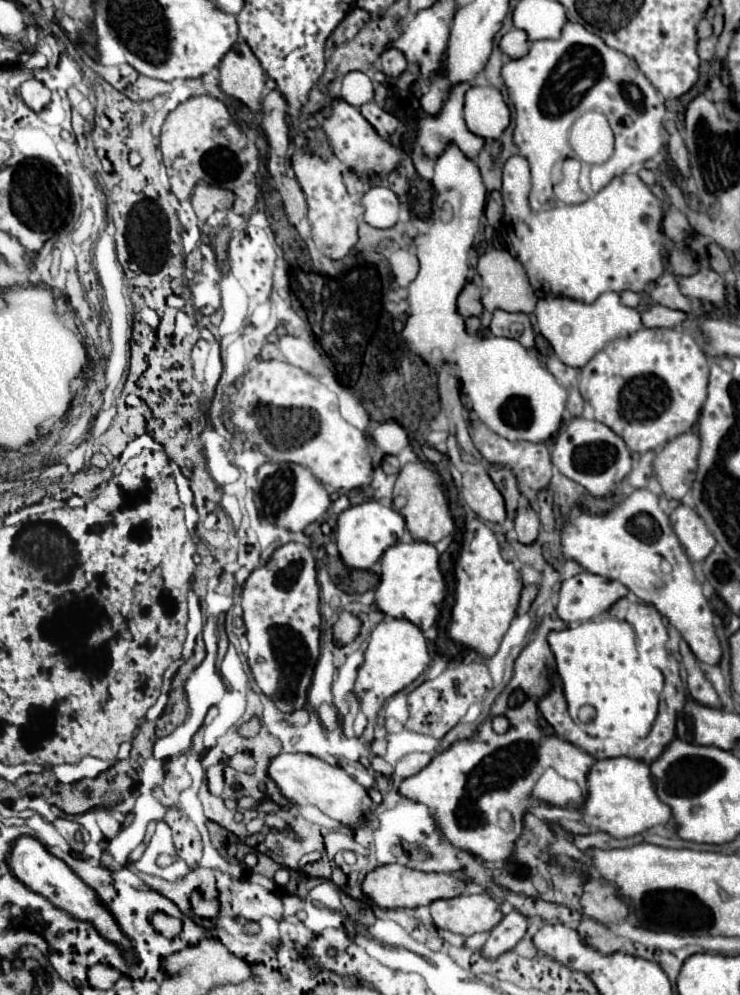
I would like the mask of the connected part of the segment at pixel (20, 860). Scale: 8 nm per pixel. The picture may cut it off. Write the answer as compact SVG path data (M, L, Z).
M29 835L17 837L17 839L13 841L13 845L11 845L11 853L9 853L9 857L7 857L7 865L9 865L11 873L13 873L23 885L27 885L31 891L43 895L43 897L49 899L55 907L67 911L69 915L93 923L93 925L97 927L97 931L99 931L105 939L109 939L109 941L113 941L113 943L121 943L121 945L127 949L127 939L125 939L125 935L119 931L115 919L113 919L113 917L105 911L105 907L99 903L95 891L91 891L59 857L51 855L39 839L29 837Z

